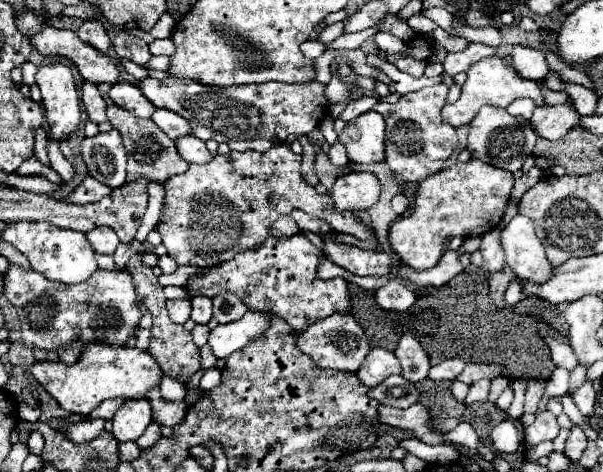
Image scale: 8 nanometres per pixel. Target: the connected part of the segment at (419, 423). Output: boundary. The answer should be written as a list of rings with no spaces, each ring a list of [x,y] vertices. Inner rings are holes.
[[[414,403],[408,409],[394,409],[394,407],[382,405],[382,407],[378,407],[378,415],[380,415],[380,421],[386,423],[386,425],[414,431],[414,435],[418,439],[422,439],[424,443],[430,443],[430,445],[444,443],[442,441],[442,435],[440,433],[434,433],[430,429],[430,425],[428,425],[430,423],[428,407],[424,407],[420,403]]]

